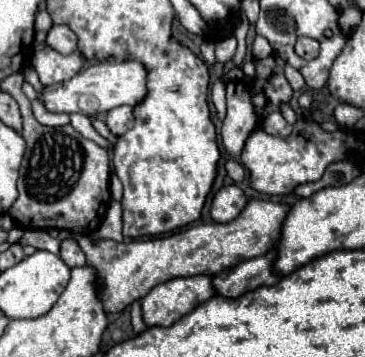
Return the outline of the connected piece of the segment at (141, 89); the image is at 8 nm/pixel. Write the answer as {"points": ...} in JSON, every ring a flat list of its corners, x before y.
{"points":[[132,59,126,61,102,61,96,65,90,65,86,71,80,71,70,81,56,83,50,87,44,87,42,101,50,111,56,113,82,113,82,115,96,115,106,113,120,105,132,105,136,107,148,93,148,69]]}

